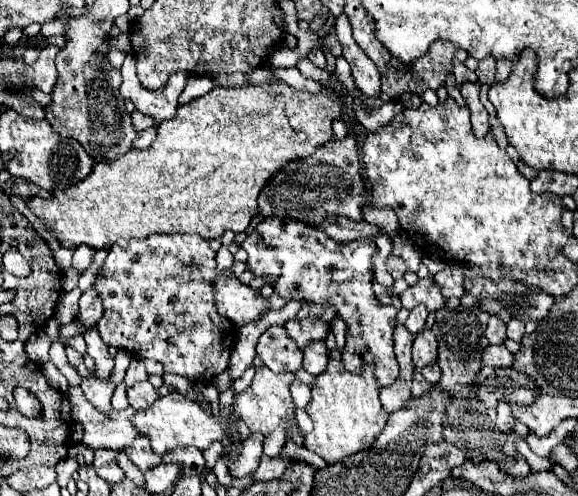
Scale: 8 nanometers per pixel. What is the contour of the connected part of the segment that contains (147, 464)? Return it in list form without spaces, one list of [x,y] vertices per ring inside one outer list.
[[[145,436],[137,438],[131,446],[123,448],[123,452],[129,456],[129,460],[141,470],[141,472],[149,472],[149,468],[155,468],[157,464],[161,464],[161,456],[157,456],[151,448],[149,448],[149,440],[145,440]]]

